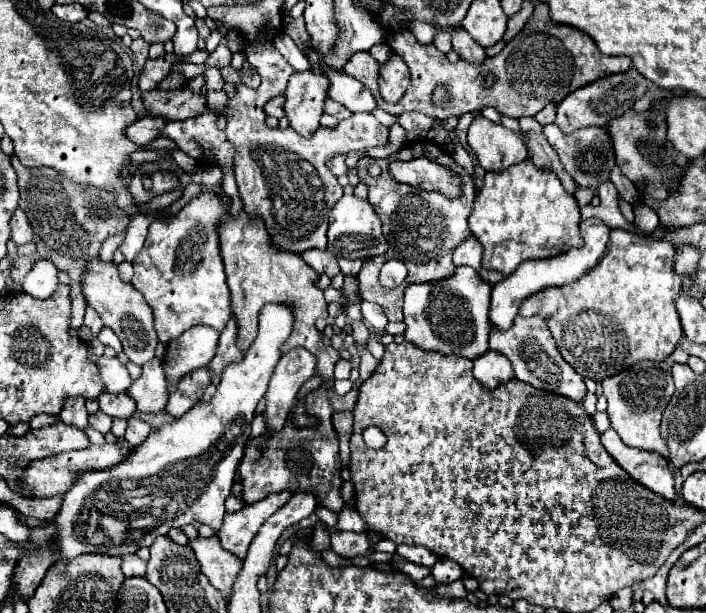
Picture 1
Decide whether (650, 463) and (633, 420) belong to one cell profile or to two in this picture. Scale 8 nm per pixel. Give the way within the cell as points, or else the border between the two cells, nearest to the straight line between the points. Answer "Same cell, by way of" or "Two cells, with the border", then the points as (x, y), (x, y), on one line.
Two cells, with the border (612, 427), (628, 446), (647, 450), (648, 452), (655, 452), (669, 461)

